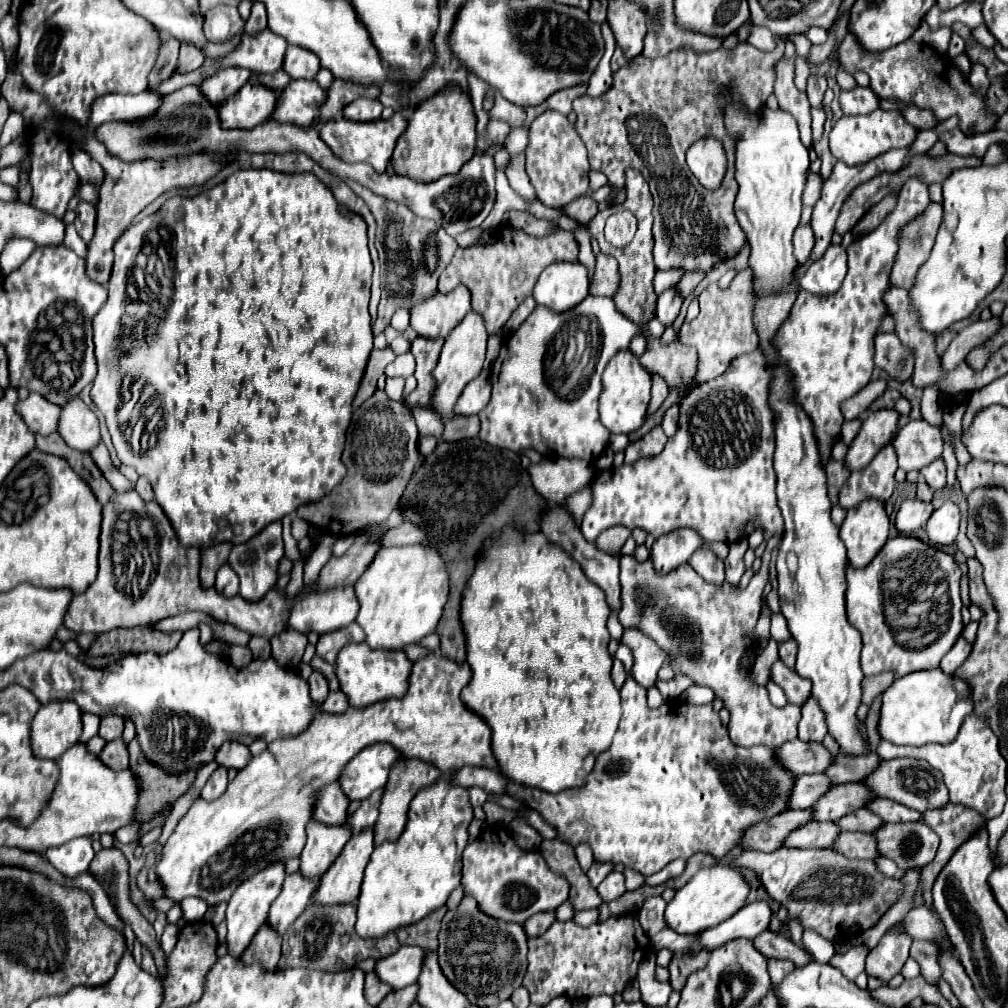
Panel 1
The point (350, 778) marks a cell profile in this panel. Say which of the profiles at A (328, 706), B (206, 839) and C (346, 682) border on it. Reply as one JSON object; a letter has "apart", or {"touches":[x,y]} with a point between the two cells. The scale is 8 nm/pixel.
{"A":"apart","B":{"touches":[363,749]},"C":"apart"}

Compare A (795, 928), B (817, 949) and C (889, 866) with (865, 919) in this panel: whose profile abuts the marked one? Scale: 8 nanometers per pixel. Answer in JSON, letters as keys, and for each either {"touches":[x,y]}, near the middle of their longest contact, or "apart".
{"A":{"touches":[797,922]},"B":{"touches":[820,936]},"C":{"touches":[885,874]}}

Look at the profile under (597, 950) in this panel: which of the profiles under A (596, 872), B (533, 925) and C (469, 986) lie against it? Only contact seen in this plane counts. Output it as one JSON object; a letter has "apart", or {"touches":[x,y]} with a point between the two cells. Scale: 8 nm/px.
{"A":"apart","B":{"touches":[544,932]},"C":{"touches":[526,961]}}

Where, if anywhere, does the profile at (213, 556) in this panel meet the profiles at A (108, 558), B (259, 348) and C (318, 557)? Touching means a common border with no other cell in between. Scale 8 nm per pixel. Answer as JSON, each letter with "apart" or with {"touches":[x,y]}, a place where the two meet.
{"A":{"touches":[198,574]},"B":{"touches":[217,543]},"C":"apart"}

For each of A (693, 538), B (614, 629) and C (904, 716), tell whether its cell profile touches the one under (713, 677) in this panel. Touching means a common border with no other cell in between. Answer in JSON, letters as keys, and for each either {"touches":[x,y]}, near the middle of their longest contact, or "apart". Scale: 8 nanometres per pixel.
{"A":{"touches":[668,572]},"B":{"touches":[620,622]},"C":"apart"}

